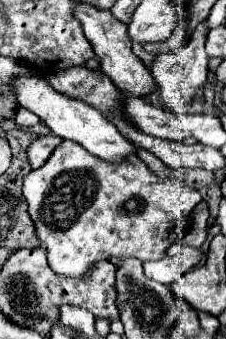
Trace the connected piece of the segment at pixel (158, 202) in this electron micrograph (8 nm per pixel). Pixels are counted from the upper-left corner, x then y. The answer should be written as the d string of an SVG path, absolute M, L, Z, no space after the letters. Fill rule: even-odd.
M63 140L39 170L31 170L25 176L23 198L29 206L35 236L47 250L49 266L67 278L87 278L95 268L95 262L115 256L121 260L137 258L141 262L165 258L171 248L167 230L177 220L187 218L201 202L201 194L197 190L185 186L181 180L155 176L139 158L127 160L127 164L107 164L69 140Z

